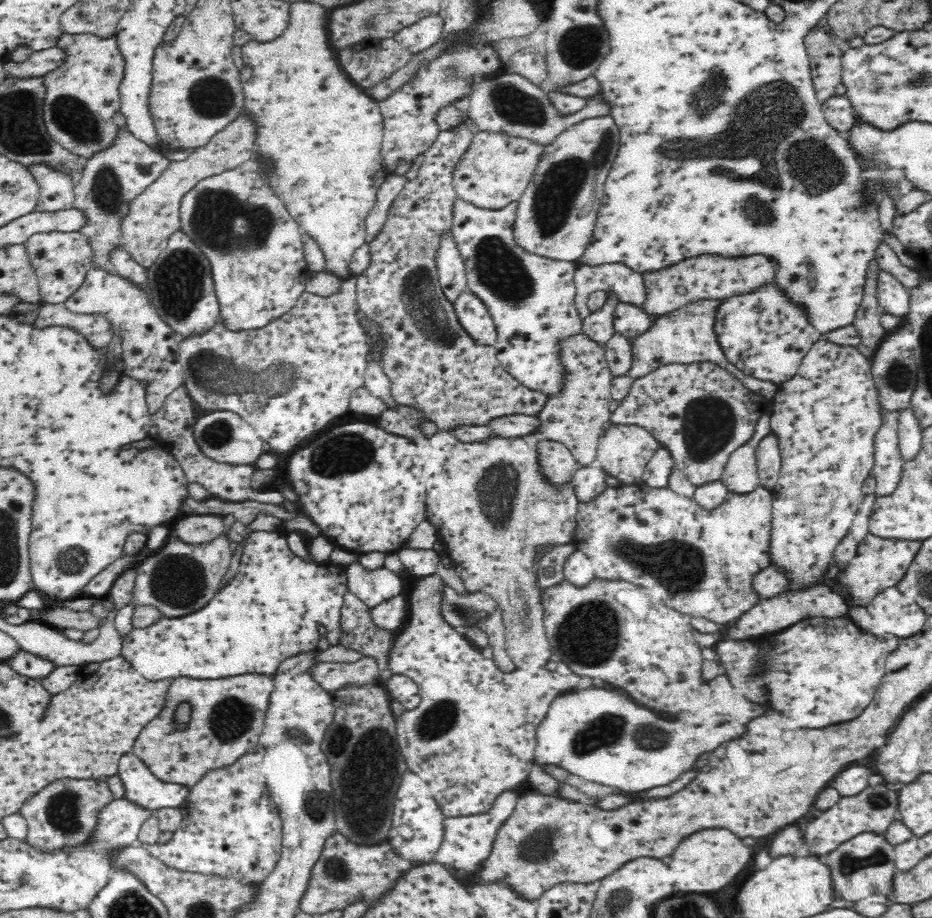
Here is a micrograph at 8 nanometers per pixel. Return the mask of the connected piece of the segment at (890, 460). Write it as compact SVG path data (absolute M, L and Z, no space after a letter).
M880 409L881 425L874 433L873 476L876 496L886 496L895 490L900 480L901 466L904 460L899 450L897 433L897 411Z

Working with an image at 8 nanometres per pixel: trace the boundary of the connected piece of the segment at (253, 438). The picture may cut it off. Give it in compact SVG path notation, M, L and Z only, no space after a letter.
M213 411L197 418L194 424L194 436L204 454L221 463L254 465L258 457L266 452L264 450L266 444L257 428L234 411Z

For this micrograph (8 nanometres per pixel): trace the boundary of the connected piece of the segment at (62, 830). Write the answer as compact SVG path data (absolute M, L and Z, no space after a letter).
M106 777L98 780L58 779L25 800L19 810L27 822L24 841L44 852L84 844L95 827L98 811L113 800L105 780Z

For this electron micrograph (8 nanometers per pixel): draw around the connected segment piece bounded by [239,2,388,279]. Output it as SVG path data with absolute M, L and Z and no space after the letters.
M291 2L288 5L288 24L276 40L267 43L257 43L249 40L239 50L243 60L242 68L239 69L241 86L244 94L244 108L242 116L248 117L253 124L253 158L259 162L261 178L270 187L270 190L284 203L289 215L300 226L302 233L312 237L324 253L326 270L332 272L341 279L351 276L349 262L357 248L368 241L365 239L365 223L370 210L374 208L377 190L387 177L388 170L384 166L382 142L384 140L384 118L378 102L368 97L364 90L356 85L340 66L336 49L331 46L331 37L328 32L328 16L330 10L314 2Z

